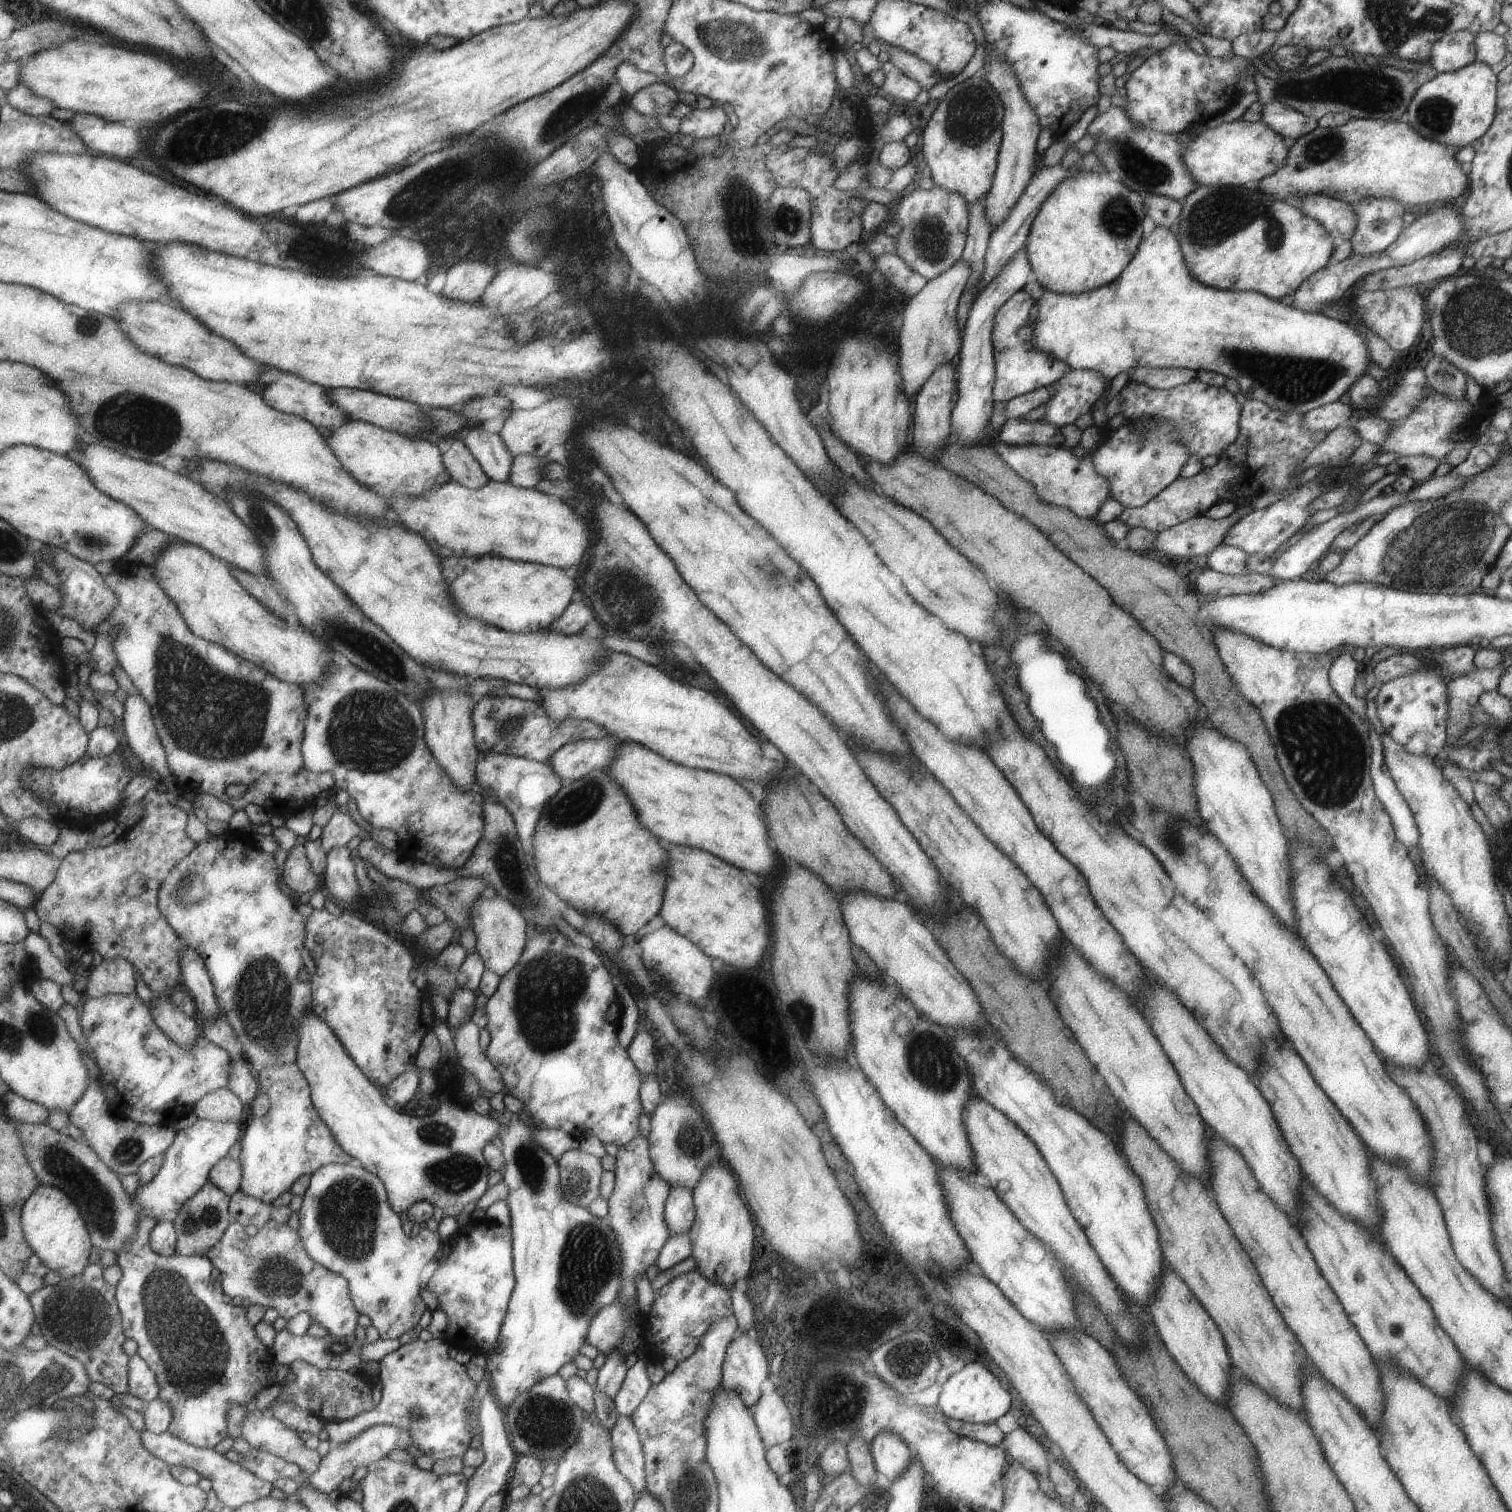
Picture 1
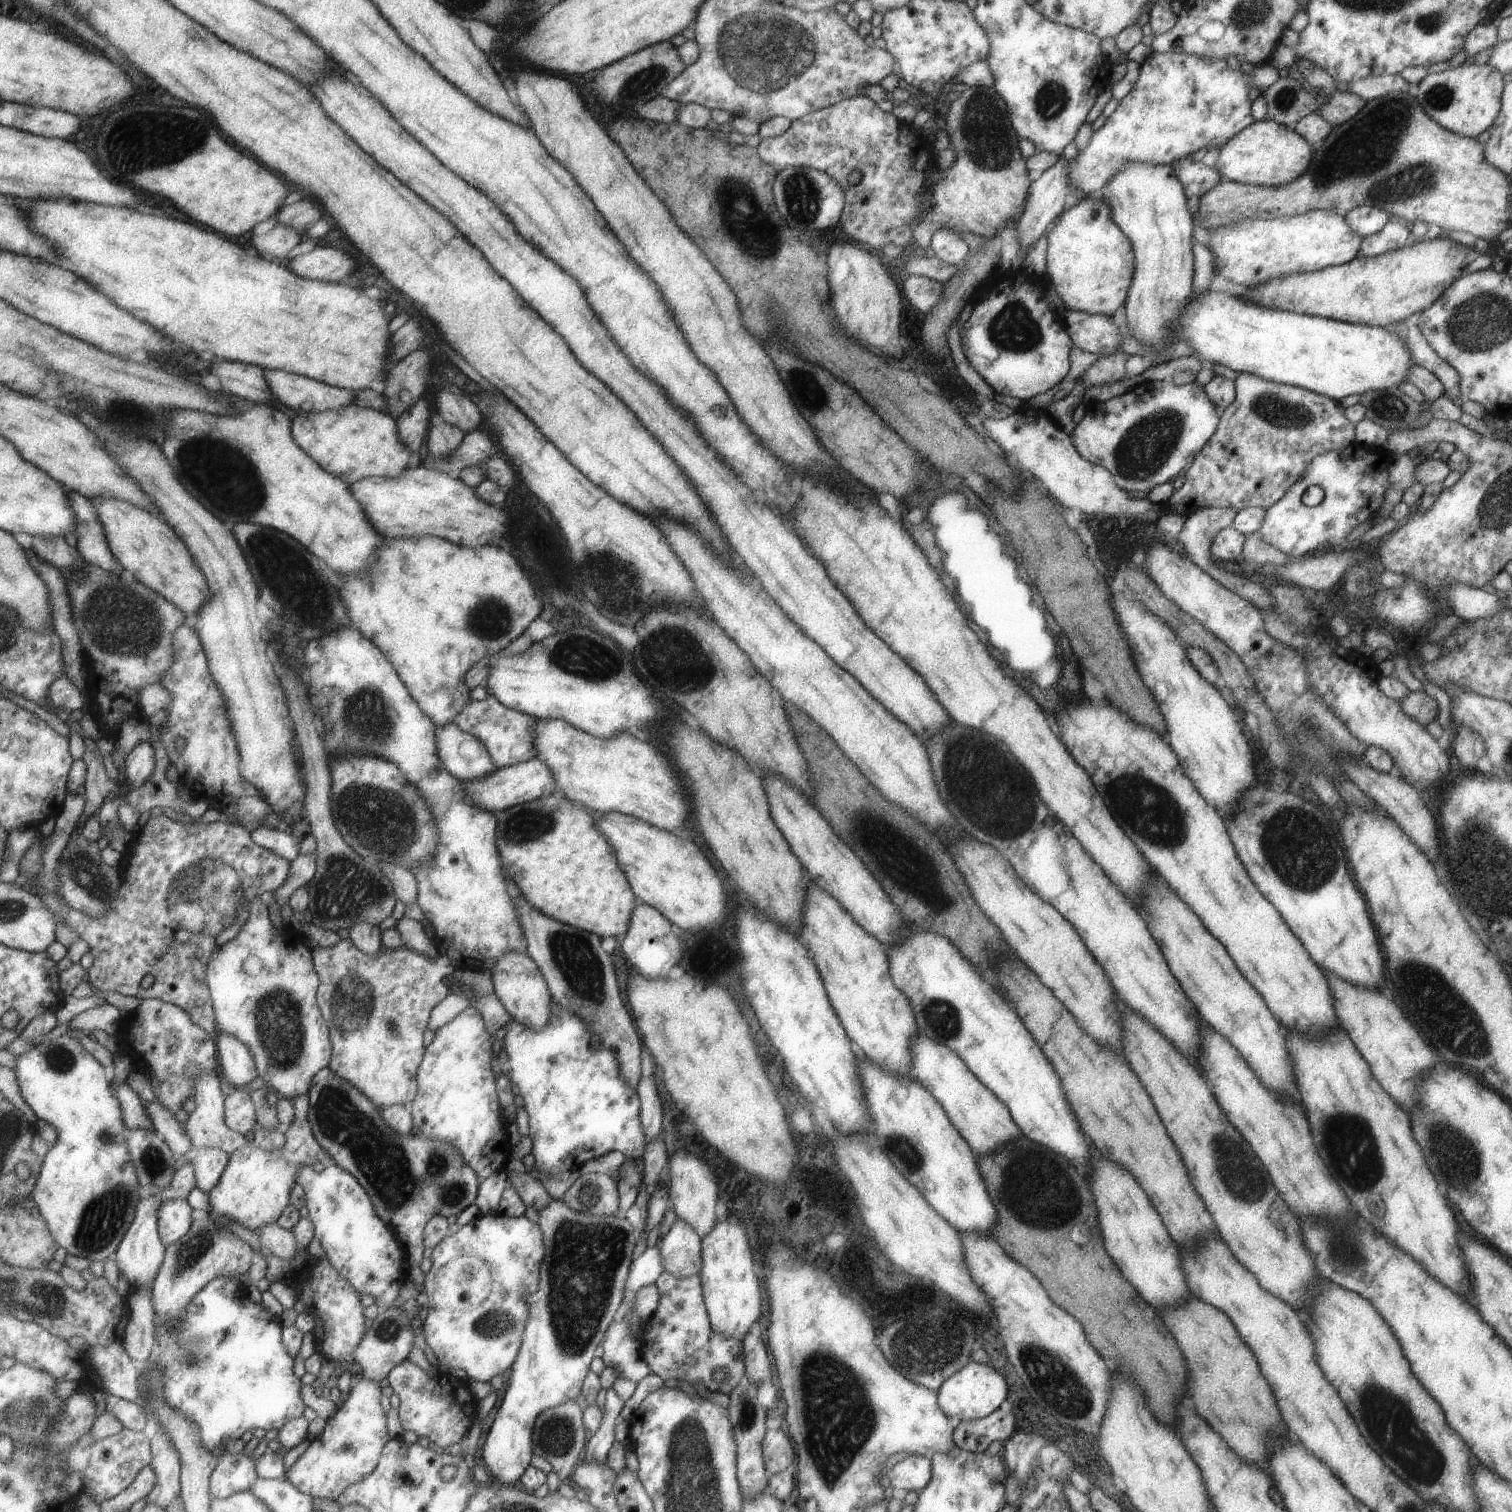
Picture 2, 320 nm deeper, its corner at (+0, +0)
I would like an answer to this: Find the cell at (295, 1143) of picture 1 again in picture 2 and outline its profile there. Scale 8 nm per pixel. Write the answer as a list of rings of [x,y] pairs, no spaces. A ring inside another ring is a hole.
[[[301,1095],[291,1099],[294,1100],[296,1117],[295,1122],[285,1129],[285,1146],[269,1151],[251,1141],[243,1148],[239,1147],[232,1154],[223,1176],[213,1190],[208,1192],[216,1224],[223,1230],[229,1230],[225,1226],[228,1223],[236,1222],[256,1233],[266,1224],[277,1223],[285,1208],[291,1204],[292,1190],[297,1183],[297,1171],[307,1166],[318,1167],[321,1160],[330,1156],[314,1135],[309,1116],[310,1096]]]

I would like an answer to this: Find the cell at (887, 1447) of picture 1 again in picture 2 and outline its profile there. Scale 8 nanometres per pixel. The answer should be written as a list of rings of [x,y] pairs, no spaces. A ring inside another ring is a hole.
[[[911,1455],[885,1471],[885,1484],[917,1494],[931,1478],[931,1461],[927,1455]]]

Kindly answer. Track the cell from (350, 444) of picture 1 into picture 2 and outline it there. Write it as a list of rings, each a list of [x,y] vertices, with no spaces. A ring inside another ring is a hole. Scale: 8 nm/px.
[[[352,406],[323,413],[303,411],[292,419],[294,438],[327,472],[341,477],[349,485],[371,477],[398,477],[403,475],[411,451],[401,441],[397,419],[387,411]]]

